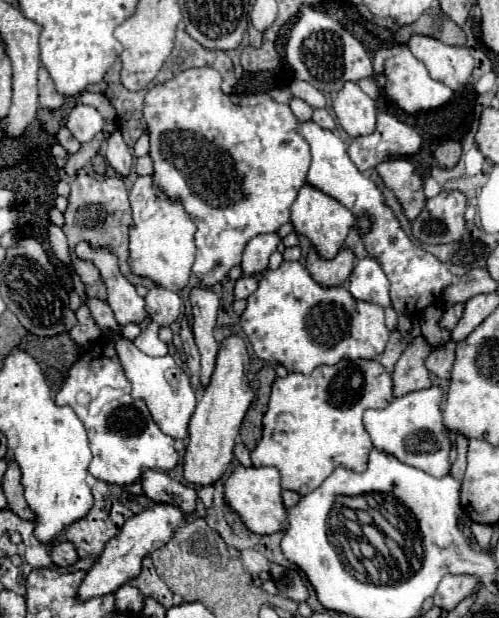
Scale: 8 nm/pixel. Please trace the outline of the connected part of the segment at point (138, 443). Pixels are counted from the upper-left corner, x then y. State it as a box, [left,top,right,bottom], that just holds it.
[55,340,177,484]

